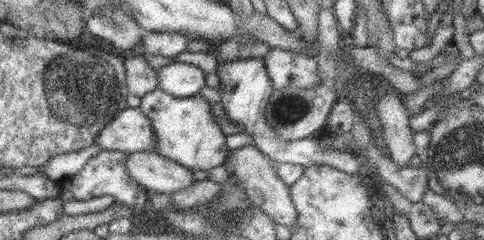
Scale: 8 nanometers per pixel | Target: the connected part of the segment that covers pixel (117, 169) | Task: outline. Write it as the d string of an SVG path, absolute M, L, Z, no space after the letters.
M99 150L99 153L96 153L85 162L85 165L83 165L79 172L66 177L60 182L62 188L72 193L73 199L79 201L87 201L92 197L109 195L114 197L116 204L128 207L134 217L139 217L141 213L147 211L148 203L138 183L134 182L128 174L128 169L126 168L127 156L128 155L122 151Z

